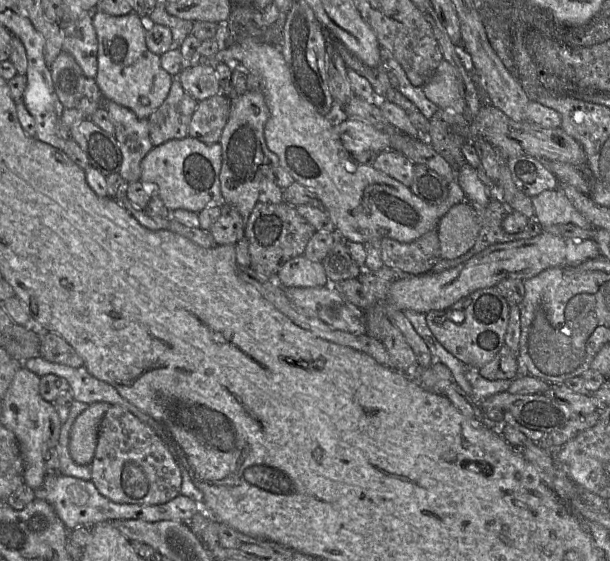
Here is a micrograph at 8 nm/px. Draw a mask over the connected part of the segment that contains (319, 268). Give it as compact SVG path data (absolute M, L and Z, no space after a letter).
M304 255L288 260L278 271L276 282L284 288L315 288L330 282L321 262L312 262Z

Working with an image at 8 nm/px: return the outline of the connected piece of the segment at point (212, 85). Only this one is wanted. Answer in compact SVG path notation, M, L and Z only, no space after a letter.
M209 65L183 69L176 79L184 91L198 102L222 92L216 70Z

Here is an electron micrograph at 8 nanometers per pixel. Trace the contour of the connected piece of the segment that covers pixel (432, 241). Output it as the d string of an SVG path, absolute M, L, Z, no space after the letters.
M437 228L430 230L418 239L409 243L399 242L391 238L382 238L381 260L385 266L392 269L399 269L413 275L431 272L433 266L441 260Z

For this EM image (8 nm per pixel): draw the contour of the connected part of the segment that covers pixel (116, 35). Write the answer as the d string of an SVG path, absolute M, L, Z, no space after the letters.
M94 10L92 18L98 41L95 82L104 100L128 108L140 119L148 119L167 98L174 79L161 67L160 56L146 46L148 24L135 12L111 16Z

